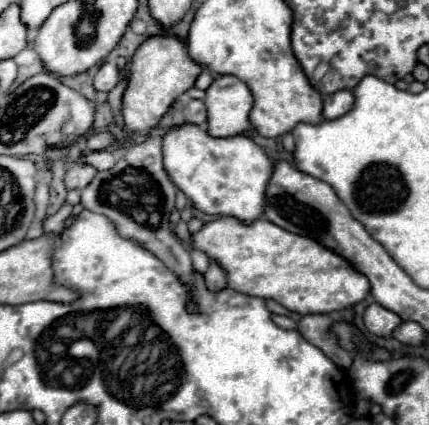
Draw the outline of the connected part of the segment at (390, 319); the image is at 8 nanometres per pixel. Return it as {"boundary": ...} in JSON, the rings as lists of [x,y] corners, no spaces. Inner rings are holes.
{"boundary":[[[371,302],[363,314],[363,324],[365,328],[375,334],[375,336],[383,336],[389,338],[393,334],[393,330],[401,324],[401,318],[397,314],[393,314],[391,310]]]}

